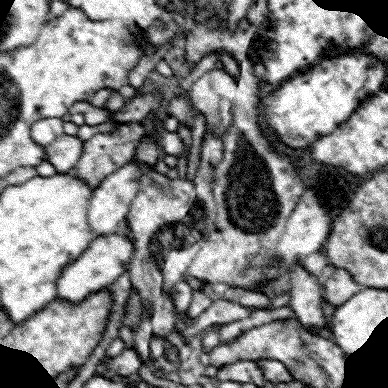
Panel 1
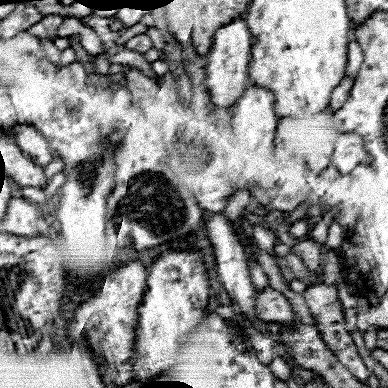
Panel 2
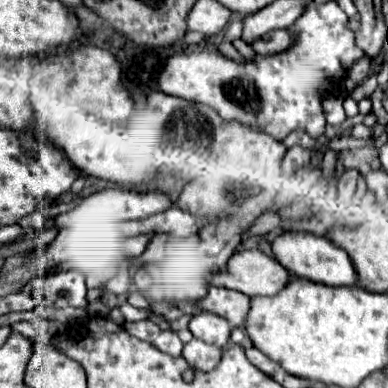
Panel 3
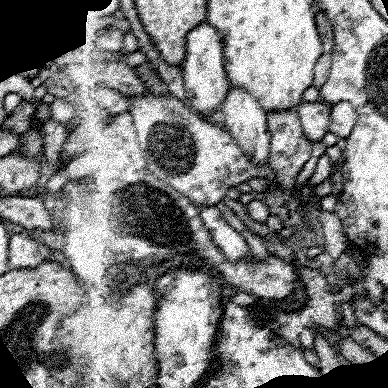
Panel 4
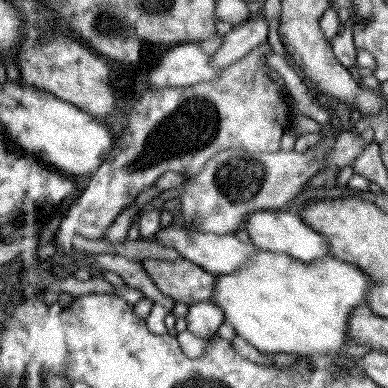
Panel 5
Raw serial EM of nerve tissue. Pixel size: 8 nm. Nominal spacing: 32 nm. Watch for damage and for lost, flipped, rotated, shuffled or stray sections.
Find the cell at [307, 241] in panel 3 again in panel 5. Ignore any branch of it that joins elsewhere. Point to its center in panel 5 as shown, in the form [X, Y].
[283, 231]

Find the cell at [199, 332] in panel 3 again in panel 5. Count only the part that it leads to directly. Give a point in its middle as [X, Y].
[204, 318]

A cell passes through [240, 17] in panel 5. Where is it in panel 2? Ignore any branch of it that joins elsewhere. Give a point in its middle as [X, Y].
[22, 215]

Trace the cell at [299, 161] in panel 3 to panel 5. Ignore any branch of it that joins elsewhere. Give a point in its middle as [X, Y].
[307, 142]

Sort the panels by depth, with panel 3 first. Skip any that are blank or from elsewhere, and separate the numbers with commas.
3, 2, 4, 1, 5

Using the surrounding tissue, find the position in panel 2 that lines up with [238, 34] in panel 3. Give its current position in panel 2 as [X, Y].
[33, 187]

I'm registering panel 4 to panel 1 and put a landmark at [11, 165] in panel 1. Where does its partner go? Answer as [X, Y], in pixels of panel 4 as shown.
[338, 70]

